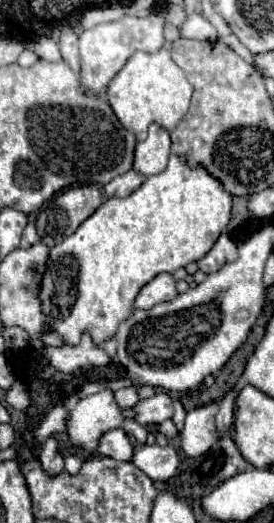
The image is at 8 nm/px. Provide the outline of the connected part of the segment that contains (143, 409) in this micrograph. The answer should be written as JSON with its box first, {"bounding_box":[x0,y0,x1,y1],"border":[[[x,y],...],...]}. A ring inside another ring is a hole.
{"bounding_box":[136,390,174,426],"border":[[[158,390],[150,400],[140,400],[136,406],[136,422],[140,422],[142,426],[150,426],[150,424],[162,424],[164,420],[172,418],[174,410],[172,410],[172,396]]]}

